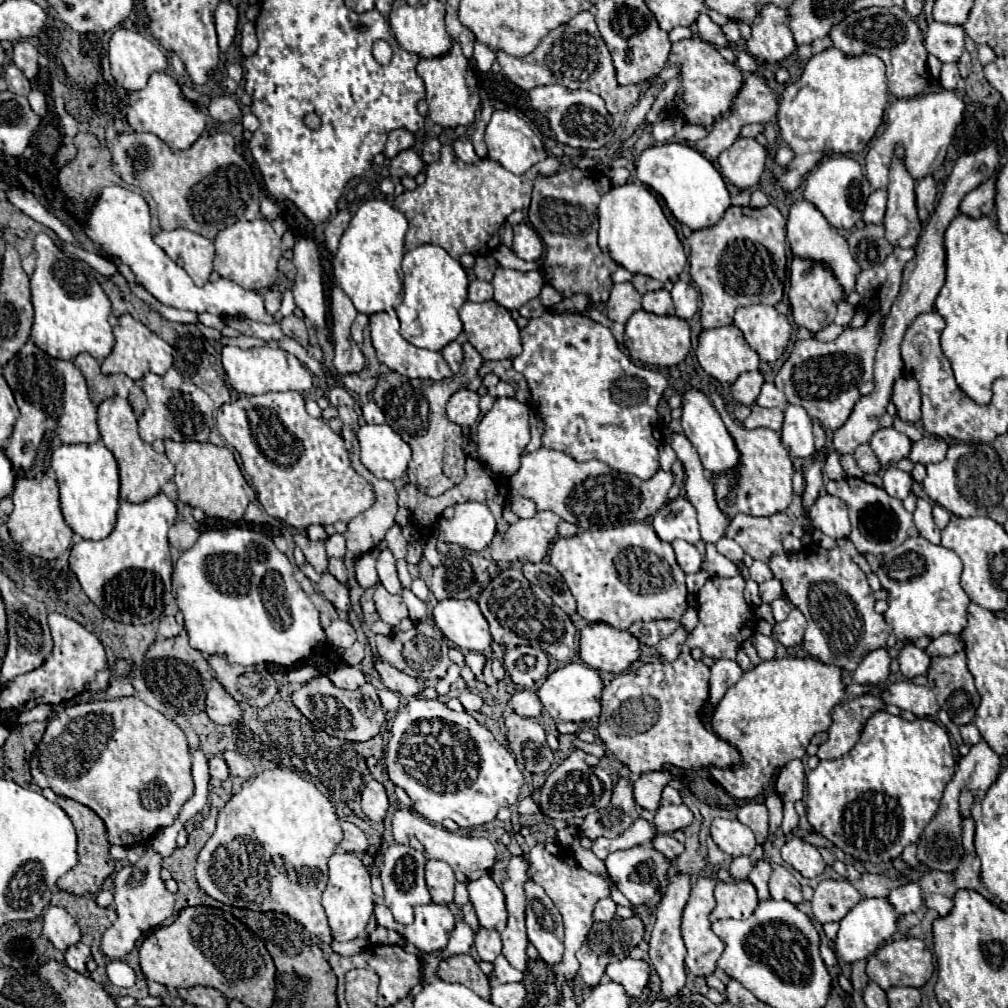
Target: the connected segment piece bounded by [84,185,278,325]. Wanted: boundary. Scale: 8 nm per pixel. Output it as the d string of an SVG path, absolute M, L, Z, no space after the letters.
M116 185L106 187L86 215L84 233L106 253L106 257L120 259L124 265L128 265L136 275L136 281L168 307L194 313L212 313L218 317L248 317L266 325L278 323L276 317L264 309L264 301L258 291L242 289L234 281L222 277L216 283L208 281L204 287L196 287L190 275L152 241L148 203L138 193Z

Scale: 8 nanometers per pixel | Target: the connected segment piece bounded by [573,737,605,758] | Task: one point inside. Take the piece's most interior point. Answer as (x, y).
(595, 749)

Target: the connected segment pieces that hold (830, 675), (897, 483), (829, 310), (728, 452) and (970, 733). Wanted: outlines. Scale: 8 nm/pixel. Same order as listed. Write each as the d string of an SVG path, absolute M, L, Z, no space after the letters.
M784 657L784 659L770 659L756 665L752 671L746 671L742 679L728 689L724 699L718 703L712 729L718 733L720 739L728 741L732 747L740 751L740 765L734 769L718 769L710 767L710 775L736 799L754 799L764 785L772 779L772 775L782 769L792 759L802 759L806 755L806 747L810 739L820 733L828 731L832 725L832 709L836 705L846 703L846 685L842 681L842 669L838 665L826 665L812 657Z
M890 467L890 469L884 471L882 479L884 479L884 491L890 497L896 497L896 499L902 501L912 493L912 477L906 471Z
M794 257L790 265L790 307L792 307L792 317L798 327L806 327L812 333L818 333L820 329L828 327L838 311L838 303L844 299L844 289L838 285L838 279L830 269L818 261L810 259L800 259Z
M690 389L686 395L684 395L684 413L682 413L682 427L684 427L684 433L686 437L690 439L690 443L694 445L694 449L698 451L700 455L700 461L704 465L704 469L712 475L720 475L722 471L730 471L730 469L736 469L738 467L738 461L740 461L740 453L734 445L734 439L730 437L726 425L722 423L718 411L712 407L710 399L698 391L698 389Z
M972 723L962 725L962 727L960 727L960 735L962 735L962 739L964 739L966 745L976 745L976 743L982 739L980 733L978 733L978 729L976 729Z

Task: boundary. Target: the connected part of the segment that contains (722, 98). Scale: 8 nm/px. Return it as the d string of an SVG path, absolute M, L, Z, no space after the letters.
M684 39L672 45L670 51L672 63L682 63L682 91L686 105L682 107L682 113L690 123L700 125L712 125L720 115L726 115L730 111L732 97L738 93L742 85L742 71L728 63L714 45L702 41L702 39Z

